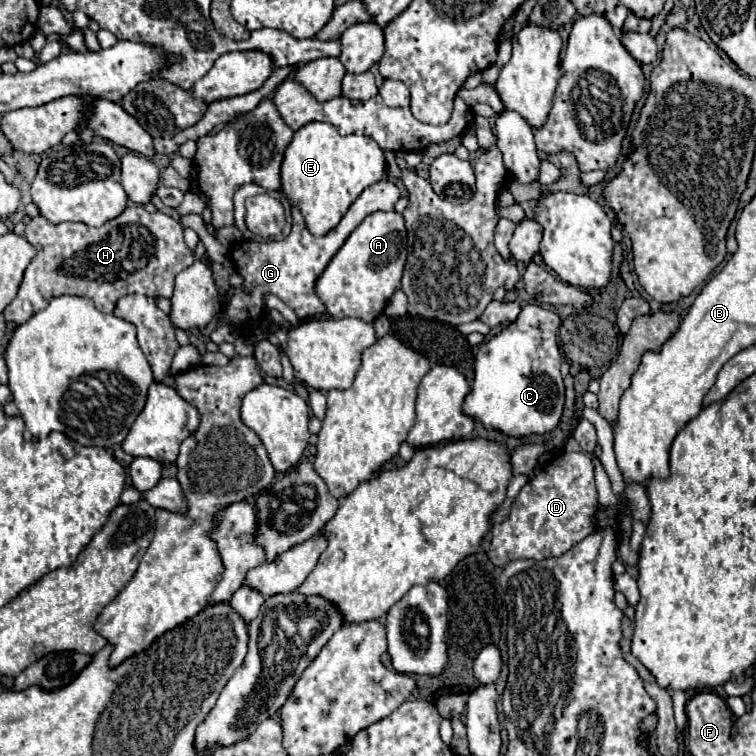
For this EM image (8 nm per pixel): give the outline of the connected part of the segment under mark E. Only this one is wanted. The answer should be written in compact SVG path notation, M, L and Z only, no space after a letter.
M309 122L299 128L285 150L281 164L283 192L297 206L315 236L333 230L357 196L371 184L385 178L385 152L371 140L371 136L341 136L325 122Z

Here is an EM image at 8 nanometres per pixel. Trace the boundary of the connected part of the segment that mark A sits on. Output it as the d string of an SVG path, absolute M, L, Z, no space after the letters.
M375 212L367 216L345 240L339 252L315 282L315 292L323 300L331 318L361 318L373 322L383 312L389 298L401 286L401 274L407 258L407 232L403 216L397 212Z

